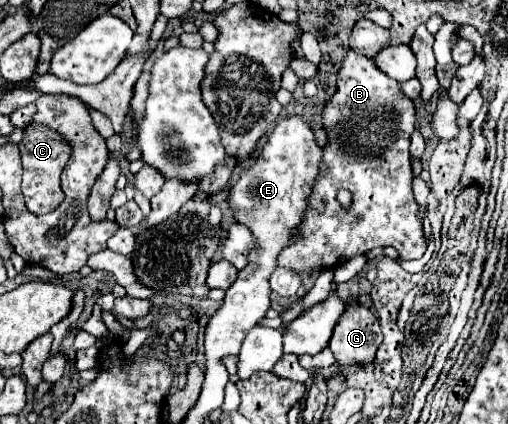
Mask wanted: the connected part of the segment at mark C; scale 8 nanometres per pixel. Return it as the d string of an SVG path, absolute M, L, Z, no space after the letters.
M28 124L24 130L24 140L20 142L20 152L22 152L22 166L24 166L22 194L26 198L26 208L32 214L48 214L48 212L56 210L62 204L60 174L64 170L64 164L70 158L68 142L58 132L46 128L46 126Z

